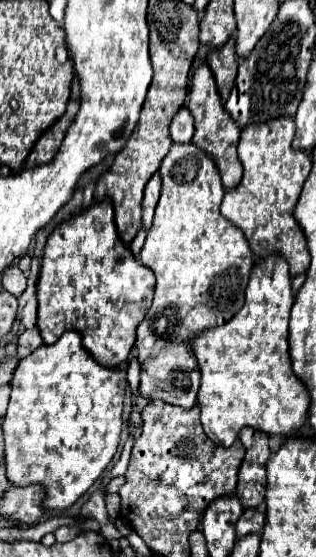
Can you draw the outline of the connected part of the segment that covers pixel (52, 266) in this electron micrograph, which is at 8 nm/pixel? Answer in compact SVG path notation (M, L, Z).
M103 199L99 203L93 203L79 215L73 215L67 221L59 223L47 239L37 283L37 325L41 329L43 343L55 343L65 331L79 331L83 347L93 355L97 363L101 363L103 367L117 367L127 361L129 351L135 345L135 331L151 307L153 291L155 275L149 267L139 263L139 257L135 257L131 249L121 241L115 227L111 201Z

